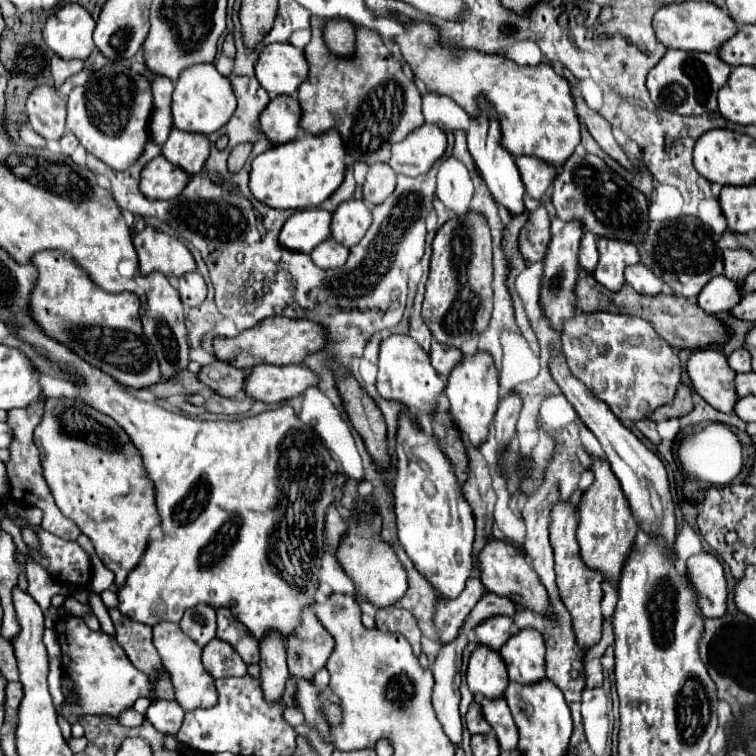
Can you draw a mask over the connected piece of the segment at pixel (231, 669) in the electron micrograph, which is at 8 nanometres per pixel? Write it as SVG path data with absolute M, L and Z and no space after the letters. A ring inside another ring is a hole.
M217 637L203 647L203 665L207 673L215 679L243 677L247 673L247 665L243 663L241 655L237 655L233 645Z

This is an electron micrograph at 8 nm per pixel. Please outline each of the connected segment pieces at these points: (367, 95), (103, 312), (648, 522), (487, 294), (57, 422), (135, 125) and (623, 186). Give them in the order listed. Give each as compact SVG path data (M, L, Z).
M311 17L313 37L305 47L309 75L299 85L299 127L311 135L337 129L347 153L355 161L363 161L367 165L387 163L391 157L391 145L425 123L421 113L421 93L403 69L403 63L387 51L377 31L357 25L355 55L351 59L339 59L331 55L323 43L323 25L325 19Z
M41 251L33 255L31 261L39 269L39 279L31 297L33 317L37 317L37 323L45 327L49 337L69 345L79 357L133 391L161 383L155 351L143 335L139 317L141 301L135 293L113 295L99 289L85 271L61 251Z
M553 355L551 359L551 375L557 381L557 385L561 387L563 395L567 397L567 401L573 405L573 409L577 411L579 419L585 423L585 427L599 439L601 447L605 449L611 469L617 475L617 479L621 481L621 487L625 491L625 497L631 505L631 511L635 513L641 529L649 535L661 535L667 545L673 545L673 537L675 537L675 515L673 515L673 501L671 501L671 491L669 491L669 479L667 479L667 471L665 465L661 463L661 459L649 451L615 415L613 411L599 401L597 397L593 397L593 393L589 393L589 389L577 381L563 355Z
M467 211L465 215L449 219L435 235L433 239L433 255L431 255L431 271L427 279L425 289L425 301L423 301L423 321L433 333L433 337L439 343L461 347L461 343L481 335L491 321L493 313L493 247L491 247L491 231L487 225L487 219L477 211Z
M45 397L45 413L43 421L35 429L35 445L41 451L43 475L57 507L65 517L77 523L81 533L91 539L97 557L115 573L115 587L121 589L127 575L141 561L151 529L159 525L153 487L149 481L145 481L145 471L141 469L141 457L137 457L137 449L133 449L127 433L111 417L95 411L83 401L69 397Z
M105 65L83 85L69 93L67 129L79 139L87 153L95 155L115 171L123 171L143 153L147 123L151 117L151 85L125 65Z
M587 153L581 161L571 155L555 179L553 205L561 221L579 221L583 231L595 237L613 237L643 245L649 231L649 201L645 195L631 187L619 173L615 173L603 159Z

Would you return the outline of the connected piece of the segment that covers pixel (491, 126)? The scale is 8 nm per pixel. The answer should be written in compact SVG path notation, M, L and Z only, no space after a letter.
M481 101L481 107L483 107L481 117L471 119L471 127L467 131L469 153L473 155L473 161L481 173L481 177L485 179L493 199L499 205L503 205L511 215L521 215L521 213L525 213L525 187L519 177L519 169L513 161L513 155L507 149L503 149L499 143L499 137L501 137L499 123L493 117L489 117L489 105L485 101Z

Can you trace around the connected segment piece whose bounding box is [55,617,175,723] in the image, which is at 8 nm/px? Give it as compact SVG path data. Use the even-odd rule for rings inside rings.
M65 617L57 623L57 637L63 651L63 671L75 683L81 701L79 705L65 703L63 715L69 723L75 723L79 715L109 715L119 717L125 709L131 709L139 697L147 699L167 699L175 701L175 689L169 679L169 673L163 671L155 679L143 671L139 671L125 651L119 647L113 635L105 631L91 631L81 617Z

